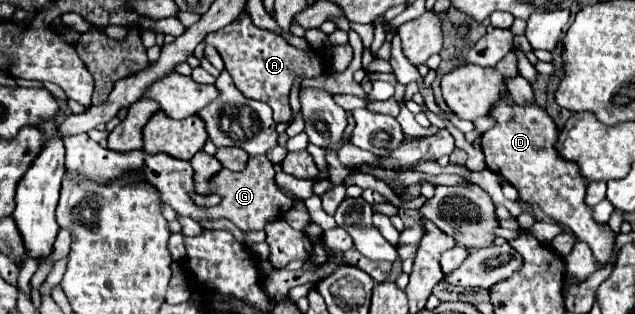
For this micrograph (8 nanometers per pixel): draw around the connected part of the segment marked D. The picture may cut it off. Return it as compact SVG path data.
M499 101L491 115L497 117L497 125L483 133L487 169L503 175L519 191L519 197L525 203L539 205L547 217L569 227L579 241L585 241L591 247L597 269L605 269L615 253L615 233L607 223L597 223L593 219L593 207L585 203L587 181L577 173L577 165L557 157L555 143L559 129L553 119L537 103L523 107Z

